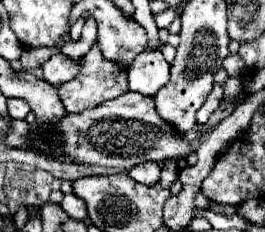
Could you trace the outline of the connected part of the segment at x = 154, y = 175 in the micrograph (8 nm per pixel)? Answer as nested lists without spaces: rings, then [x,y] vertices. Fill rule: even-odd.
[[[146,162],[146,164],[142,164],[142,166],[134,166],[128,174],[130,174],[130,178],[134,178],[134,180],[140,182],[140,184],[154,186],[154,184],[160,180],[160,164],[156,164],[156,162]]]

